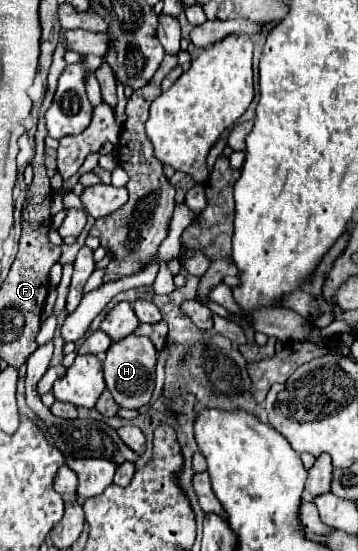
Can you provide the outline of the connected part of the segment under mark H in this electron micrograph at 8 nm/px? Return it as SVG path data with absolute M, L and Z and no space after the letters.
M130 334L118 342L112 342L102 360L102 368L104 368L106 388L110 390L114 402L120 408L138 410L140 406L150 402L154 390L154 366L156 366L156 348L148 338Z

